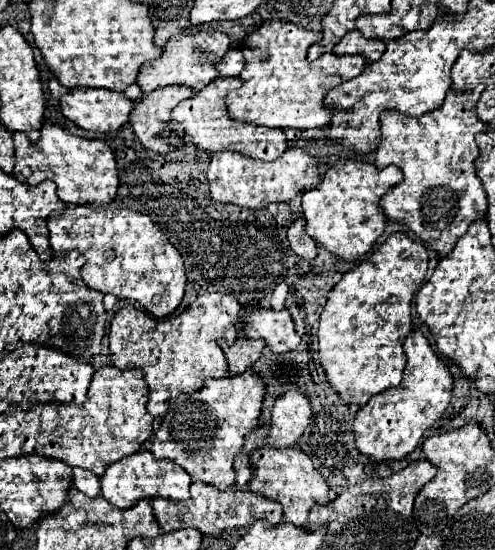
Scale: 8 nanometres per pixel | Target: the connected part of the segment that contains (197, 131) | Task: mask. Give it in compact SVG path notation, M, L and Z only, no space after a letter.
M220 76L218 80L214 80L212 84L208 84L208 88L204 88L204 92L196 92L192 98L180 102L180 106L176 106L172 110L172 120L180 122L186 130L186 134L192 136L192 142L206 152L218 152L218 150L236 150L242 152L250 158L258 158L258 160L276 160L278 156L284 154L286 150L286 134L282 128L264 128L264 126L254 126L242 120L234 120L228 116L228 108L226 108L226 96L230 90L240 88L242 80L240 78L224 78Z

